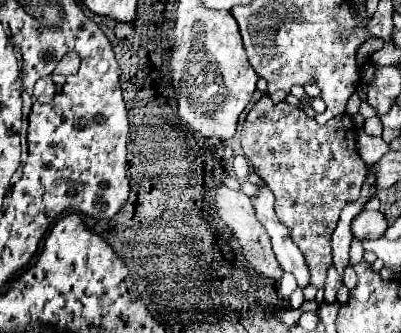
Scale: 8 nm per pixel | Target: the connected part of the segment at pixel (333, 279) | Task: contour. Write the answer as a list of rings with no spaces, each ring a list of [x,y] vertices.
[[[330,266],[328,276],[326,276],[326,286],[324,286],[324,298],[326,298],[326,302],[336,302],[336,292],[338,292],[340,286],[342,286],[340,274],[336,272],[334,266]]]

